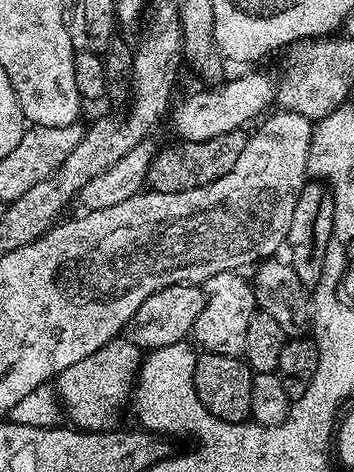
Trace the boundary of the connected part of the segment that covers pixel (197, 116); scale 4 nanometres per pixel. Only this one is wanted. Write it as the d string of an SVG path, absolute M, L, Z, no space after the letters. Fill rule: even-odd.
M256 71L253 75L240 75L237 79L232 79L229 83L228 81L229 79L215 86L214 91L200 91L197 95L182 100L181 103L179 100L171 108L172 127L180 134L177 136L183 142L201 143L217 139L220 135L228 135L231 131L247 128L246 125L251 119L259 120L269 110L267 107L273 106L276 83L270 76Z

